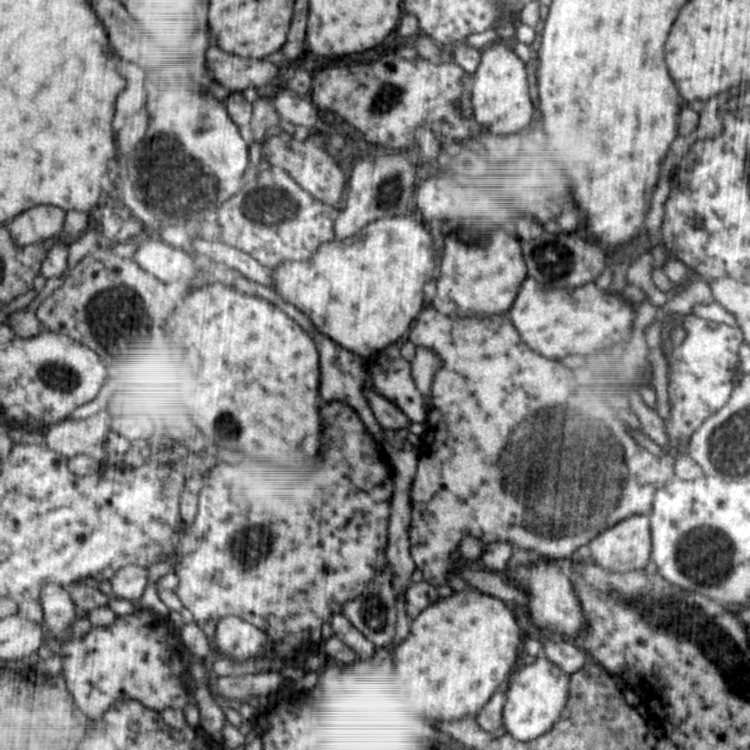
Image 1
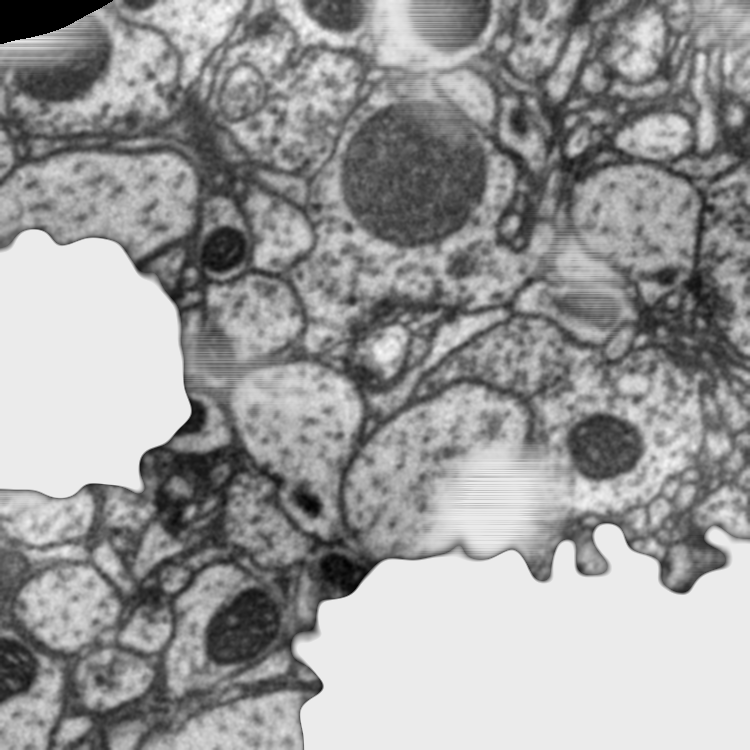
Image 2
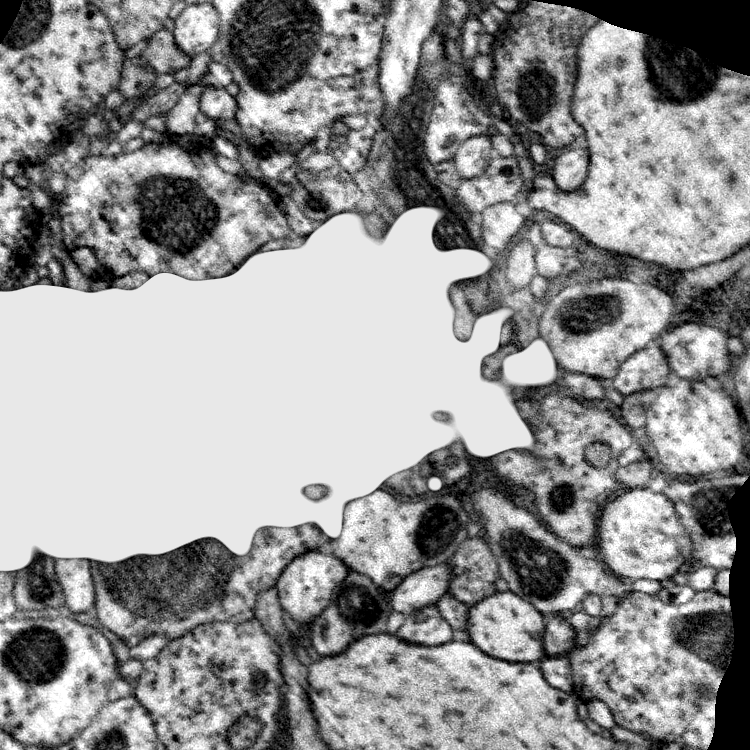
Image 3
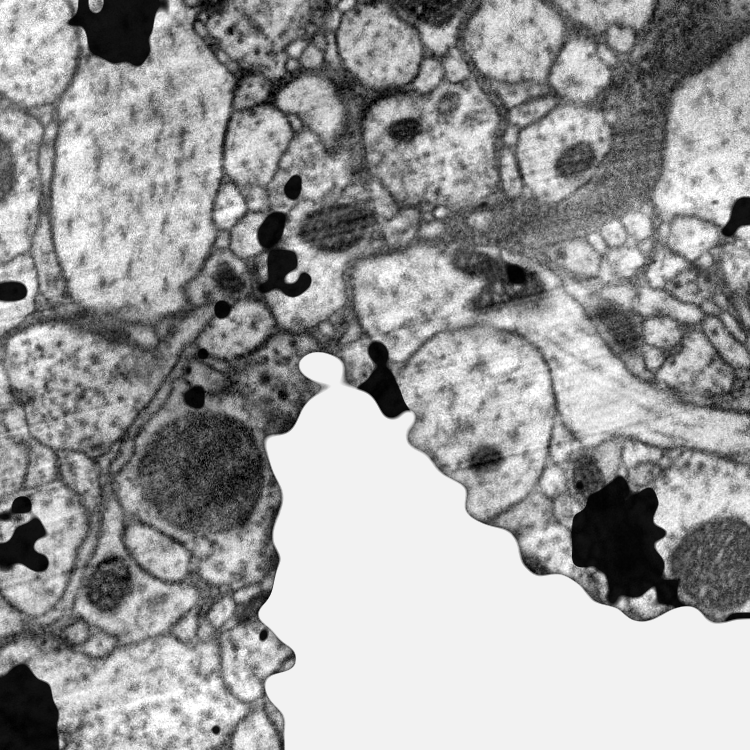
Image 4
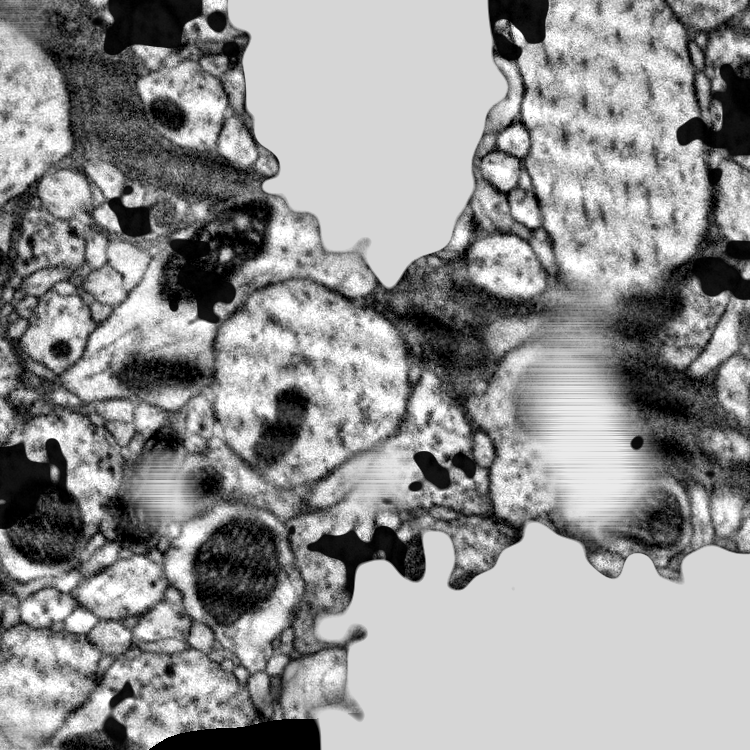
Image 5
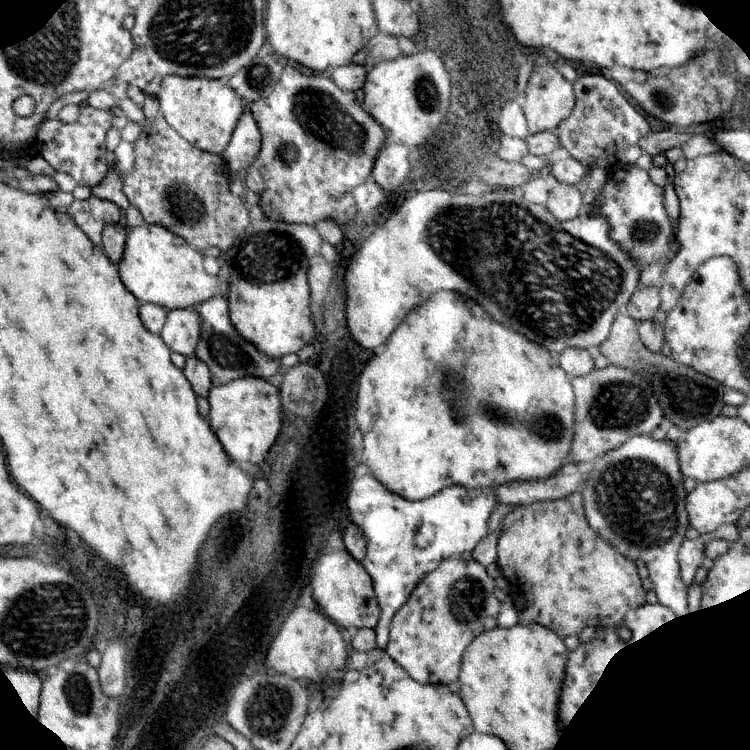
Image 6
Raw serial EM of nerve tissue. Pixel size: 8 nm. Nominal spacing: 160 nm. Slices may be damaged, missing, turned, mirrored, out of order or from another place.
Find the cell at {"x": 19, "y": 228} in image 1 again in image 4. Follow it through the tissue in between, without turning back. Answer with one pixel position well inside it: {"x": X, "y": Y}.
{"x": 688, "y": 238}

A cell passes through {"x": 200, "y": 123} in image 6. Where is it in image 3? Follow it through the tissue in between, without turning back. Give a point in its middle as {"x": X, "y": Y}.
{"x": 640, "y": 535}

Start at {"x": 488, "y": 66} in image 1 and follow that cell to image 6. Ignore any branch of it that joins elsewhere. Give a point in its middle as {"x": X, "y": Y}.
{"x": 158, "y": 268}

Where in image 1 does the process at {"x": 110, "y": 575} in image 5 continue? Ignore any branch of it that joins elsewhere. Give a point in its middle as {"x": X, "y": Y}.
{"x": 14, "y": 639}

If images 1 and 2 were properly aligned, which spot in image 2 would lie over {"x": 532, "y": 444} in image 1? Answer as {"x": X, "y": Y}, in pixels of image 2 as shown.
{"x": 394, "y": 205}

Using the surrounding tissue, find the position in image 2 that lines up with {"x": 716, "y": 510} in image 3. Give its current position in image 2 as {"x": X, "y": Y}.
{"x": 13, "y": 557}

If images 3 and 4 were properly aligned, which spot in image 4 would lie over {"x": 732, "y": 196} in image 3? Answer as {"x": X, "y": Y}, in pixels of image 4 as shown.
{"x": 737, "y": 75}

